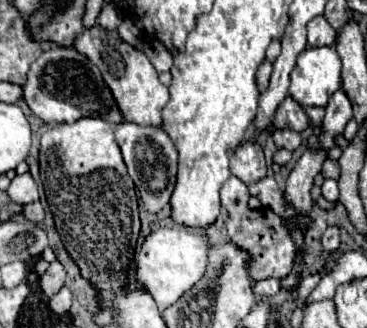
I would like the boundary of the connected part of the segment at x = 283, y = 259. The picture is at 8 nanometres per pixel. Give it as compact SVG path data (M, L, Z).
M230 176L230 180L222 186L220 198L222 198L220 200L222 206L228 210L228 222L226 222L228 238L232 240L232 244L246 250L250 254L250 258L252 258L250 266L248 266L250 278L252 280L284 278L286 274L290 274L290 270L294 266L296 246L294 246L294 240L290 238L288 230L284 228L282 218L276 216L274 212L270 212L270 208L250 210L248 208L248 198L250 198L248 188L236 176Z

